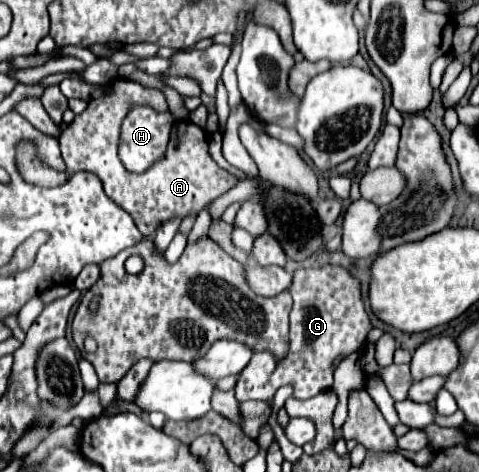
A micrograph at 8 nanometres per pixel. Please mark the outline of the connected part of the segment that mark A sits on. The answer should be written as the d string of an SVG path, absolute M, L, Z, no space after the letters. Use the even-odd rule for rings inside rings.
M116 79L116 83L112 83L110 95L92 99L88 107L80 115L76 115L74 121L60 133L60 149L66 163L66 171L58 172L50 165L42 163L36 155L34 143L20 141L16 149L16 165L20 175L28 183L56 187L66 183L76 171L92 171L102 179L106 195L132 215L132 219L144 235L154 235L154 231L172 217L184 219L192 213L198 215L204 209L204 205L212 203L216 197L220 197L238 183L234 175L220 169L218 163L210 157L206 133L188 119L176 123L166 157L162 161L152 165L152 169L148 169L142 175L128 173L122 161L118 159L118 139L120 123L126 117L128 109L135 104L150 106L156 111L168 111L166 98L160 90L146 88L127 79Z

